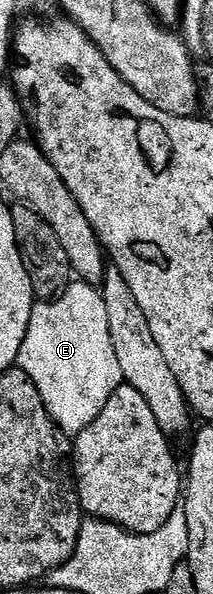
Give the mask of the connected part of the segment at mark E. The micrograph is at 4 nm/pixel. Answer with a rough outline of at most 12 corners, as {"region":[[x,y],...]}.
{"region":[[102,293],[36,301],[17,366],[68,436],[124,385]]}

